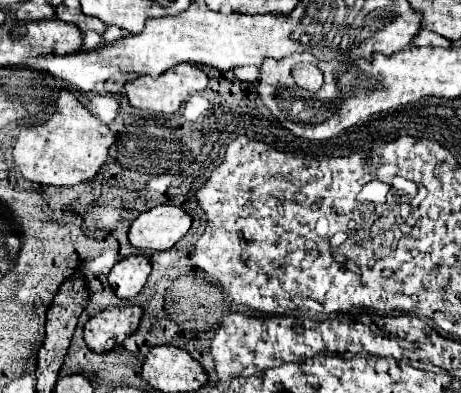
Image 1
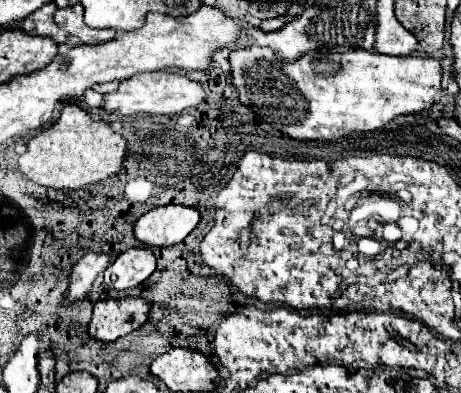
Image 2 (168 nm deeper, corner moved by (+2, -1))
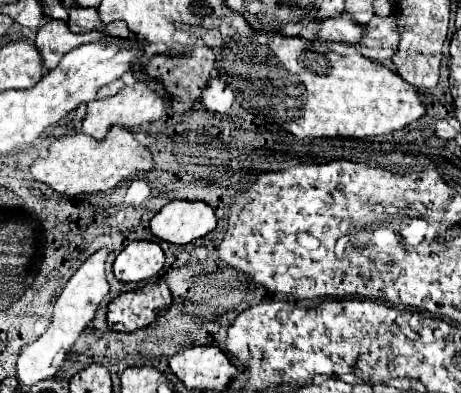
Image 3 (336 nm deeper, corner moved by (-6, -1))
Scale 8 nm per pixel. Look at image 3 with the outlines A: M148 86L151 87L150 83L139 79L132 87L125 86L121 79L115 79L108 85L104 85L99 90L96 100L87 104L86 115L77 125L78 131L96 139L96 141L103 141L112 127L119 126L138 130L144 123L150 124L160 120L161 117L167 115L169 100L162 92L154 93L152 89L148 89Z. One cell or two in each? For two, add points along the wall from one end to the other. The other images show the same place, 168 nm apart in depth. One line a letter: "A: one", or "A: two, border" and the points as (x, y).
A: two, border (125, 86), (112, 95), (104, 98), (98, 97)

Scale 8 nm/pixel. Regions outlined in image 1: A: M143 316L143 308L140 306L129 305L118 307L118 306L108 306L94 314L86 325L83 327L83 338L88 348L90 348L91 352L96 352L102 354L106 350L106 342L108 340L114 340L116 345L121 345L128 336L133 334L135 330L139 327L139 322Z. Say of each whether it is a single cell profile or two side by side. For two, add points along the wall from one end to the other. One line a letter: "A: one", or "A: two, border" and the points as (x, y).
A: one

